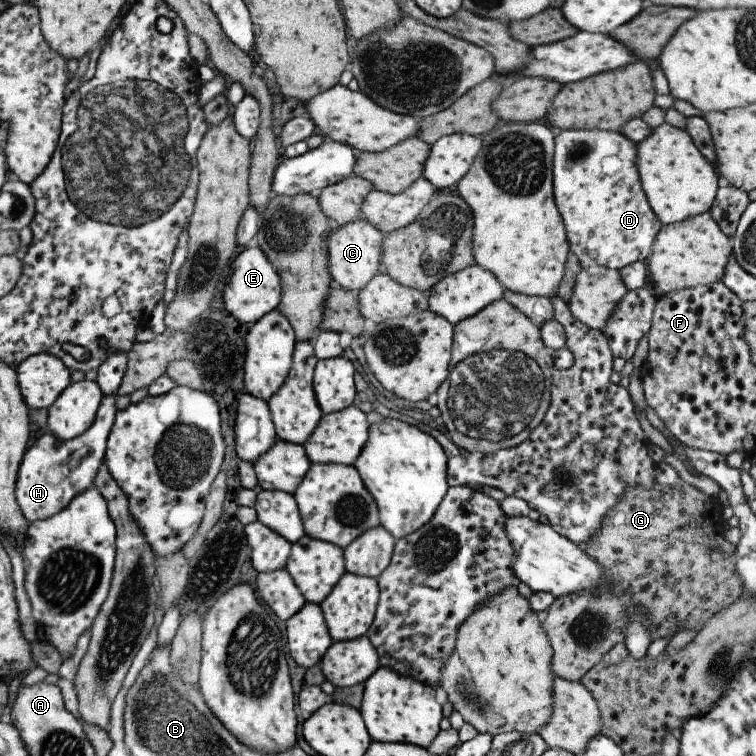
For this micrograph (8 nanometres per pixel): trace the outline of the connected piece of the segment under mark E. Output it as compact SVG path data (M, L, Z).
M260 247L244 248L236 253L228 264L229 280L224 285L221 298L224 309L241 324L253 324L264 314L271 312L280 299L280 282L276 270L269 264Z

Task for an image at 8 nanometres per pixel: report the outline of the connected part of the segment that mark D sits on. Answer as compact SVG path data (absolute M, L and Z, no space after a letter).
M563 129L559 134L557 134L557 136L554 136L554 153L552 156L552 195L555 206L562 218L569 251L577 257L581 269L600 269L607 267L608 269L619 270L622 266L631 264L635 261L643 263L643 260L649 256L653 239L656 237L662 224L650 209L647 199L643 194L640 180L636 174L636 146L625 137L624 134L622 135L617 131L604 131L597 129Z

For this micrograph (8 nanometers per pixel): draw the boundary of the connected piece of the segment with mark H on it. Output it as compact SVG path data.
M115 396L102 397L93 424L81 436L77 436L73 440L63 440L57 439L47 430L44 430L35 437L33 445L25 449L17 469L14 497L22 516L26 518L28 523L53 516L65 508L74 496L92 485L94 476L97 474L99 466L102 465L107 435L117 412L114 405Z

